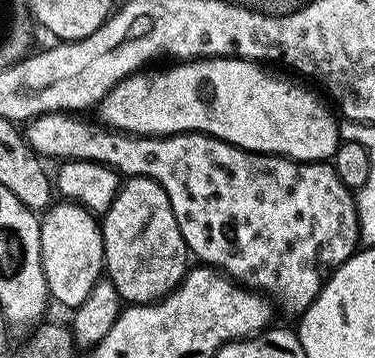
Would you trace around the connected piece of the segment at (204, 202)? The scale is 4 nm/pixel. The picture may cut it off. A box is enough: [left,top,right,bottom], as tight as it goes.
[24,112,359,316]

